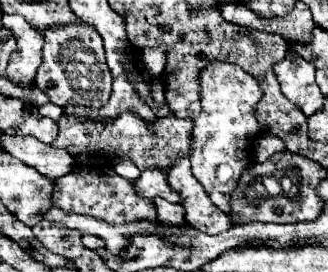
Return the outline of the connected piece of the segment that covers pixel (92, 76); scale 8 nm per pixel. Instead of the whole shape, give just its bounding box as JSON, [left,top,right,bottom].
[36,20,112,108]

